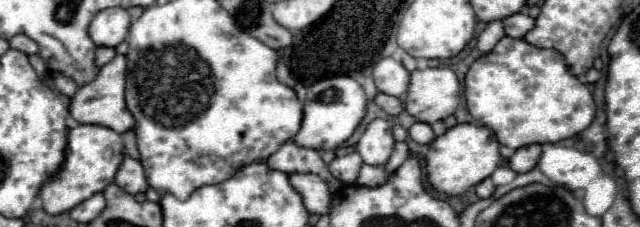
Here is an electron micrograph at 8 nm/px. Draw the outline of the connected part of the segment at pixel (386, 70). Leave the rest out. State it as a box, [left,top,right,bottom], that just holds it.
[373,57,409,97]

